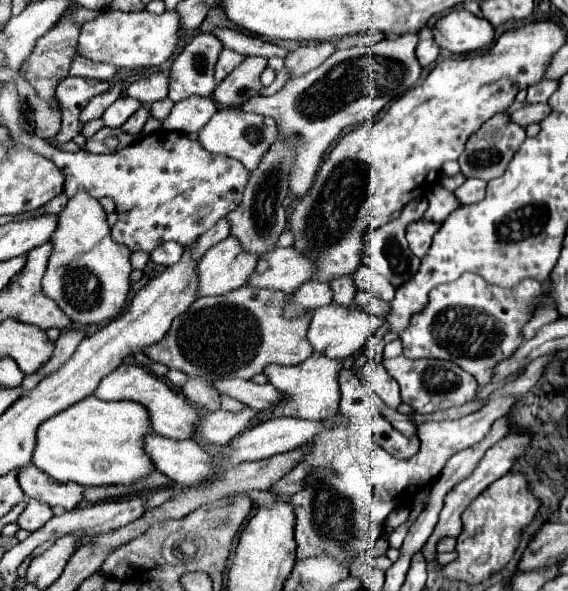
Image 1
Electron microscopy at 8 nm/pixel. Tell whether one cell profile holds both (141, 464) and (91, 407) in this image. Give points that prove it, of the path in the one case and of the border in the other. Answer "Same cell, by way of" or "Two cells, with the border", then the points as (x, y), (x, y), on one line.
Same cell, by way of (137, 464)

